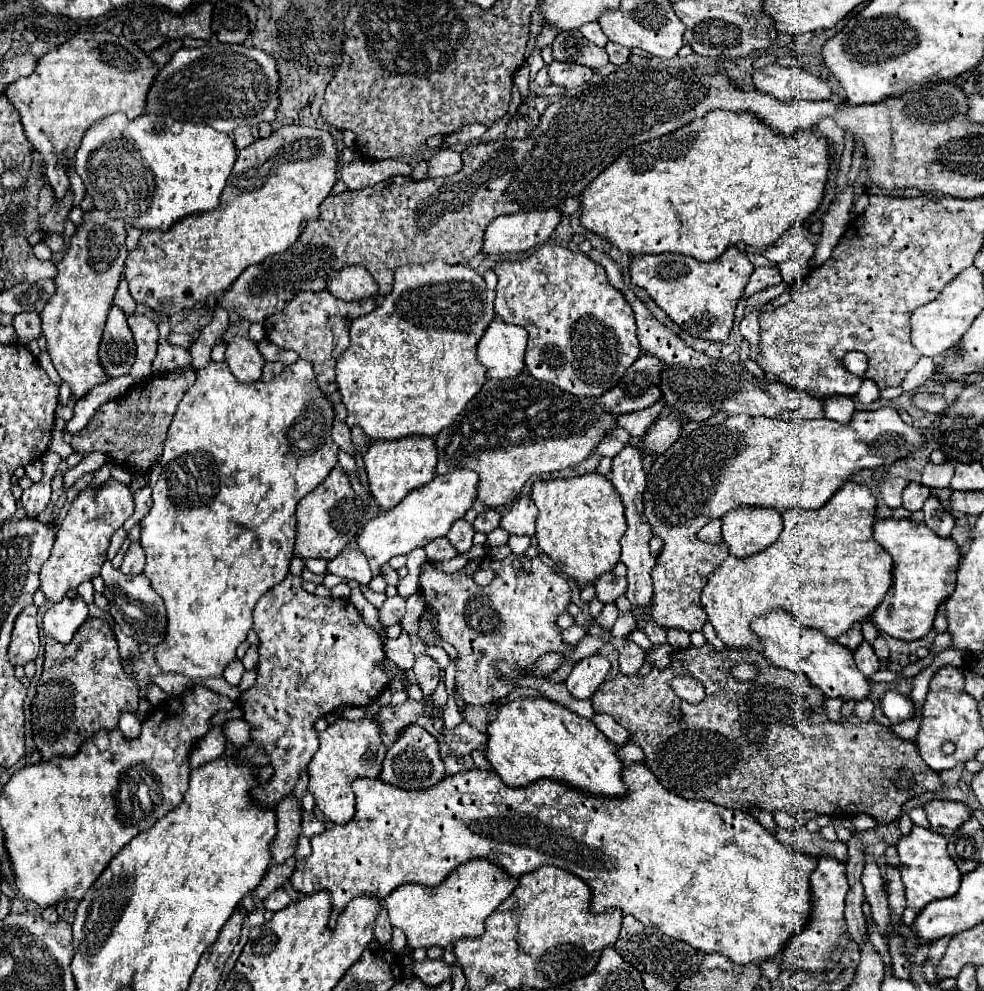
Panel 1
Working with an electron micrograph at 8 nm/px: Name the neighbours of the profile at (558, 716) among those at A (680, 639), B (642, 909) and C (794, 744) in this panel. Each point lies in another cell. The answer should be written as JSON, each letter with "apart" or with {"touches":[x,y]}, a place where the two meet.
{"A":"apart","B":{"touches":[566,783]},"C":{"touches":[616,721]}}

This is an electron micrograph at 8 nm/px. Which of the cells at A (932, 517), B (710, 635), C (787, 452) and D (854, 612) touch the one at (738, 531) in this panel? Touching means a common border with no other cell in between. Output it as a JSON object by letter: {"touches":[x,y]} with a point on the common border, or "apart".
{"A":"apart","B":"apart","C":{"touches":[752,506]},"D":{"touches":[764,548]}}

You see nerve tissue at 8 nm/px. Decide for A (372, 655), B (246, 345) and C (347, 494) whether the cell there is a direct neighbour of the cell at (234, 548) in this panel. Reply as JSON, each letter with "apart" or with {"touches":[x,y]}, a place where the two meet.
{"A":{"touches":[262,596]},"B":{"touches":[236,378]},"C":{"touches":[297,505]}}

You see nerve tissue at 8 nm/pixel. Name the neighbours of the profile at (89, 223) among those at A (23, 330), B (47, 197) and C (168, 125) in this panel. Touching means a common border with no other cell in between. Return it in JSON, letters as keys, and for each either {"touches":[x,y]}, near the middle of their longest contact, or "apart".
{"A":{"touches":[40,322]},"B":"apart","C":{"touches":[110,216]}}

